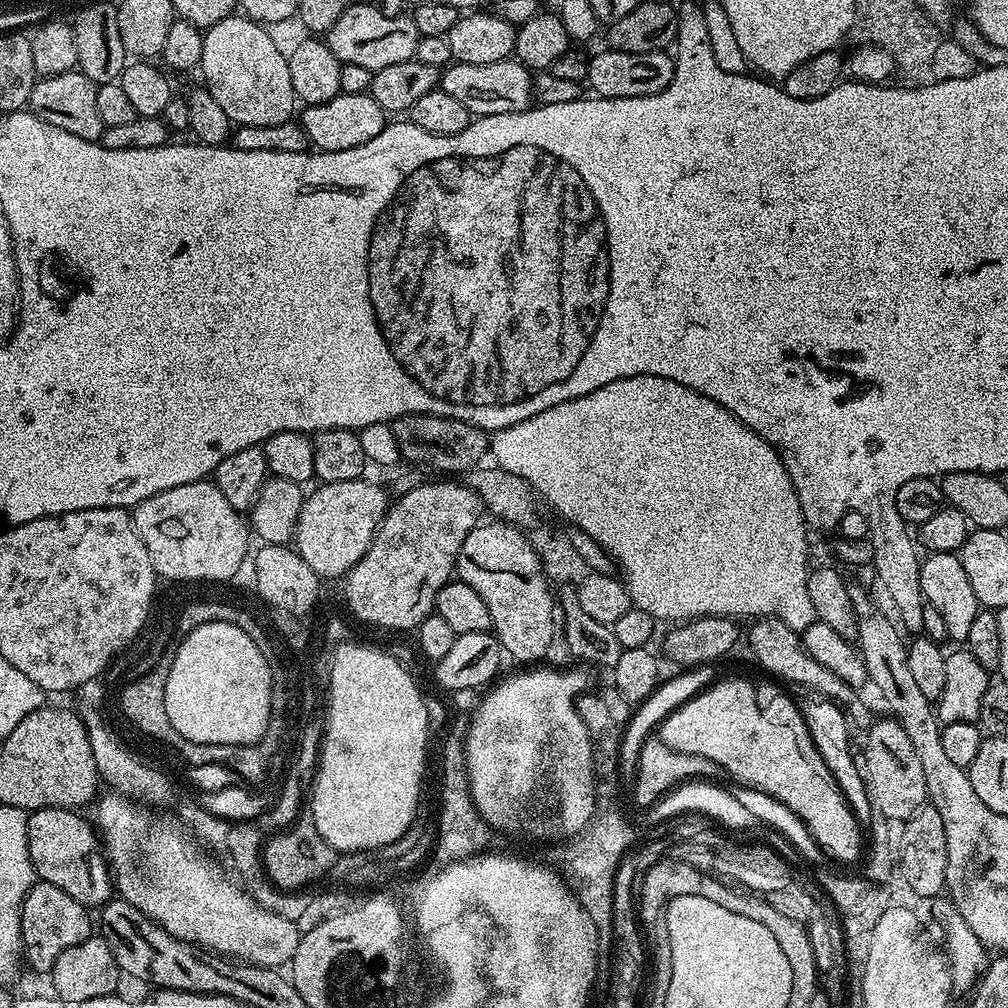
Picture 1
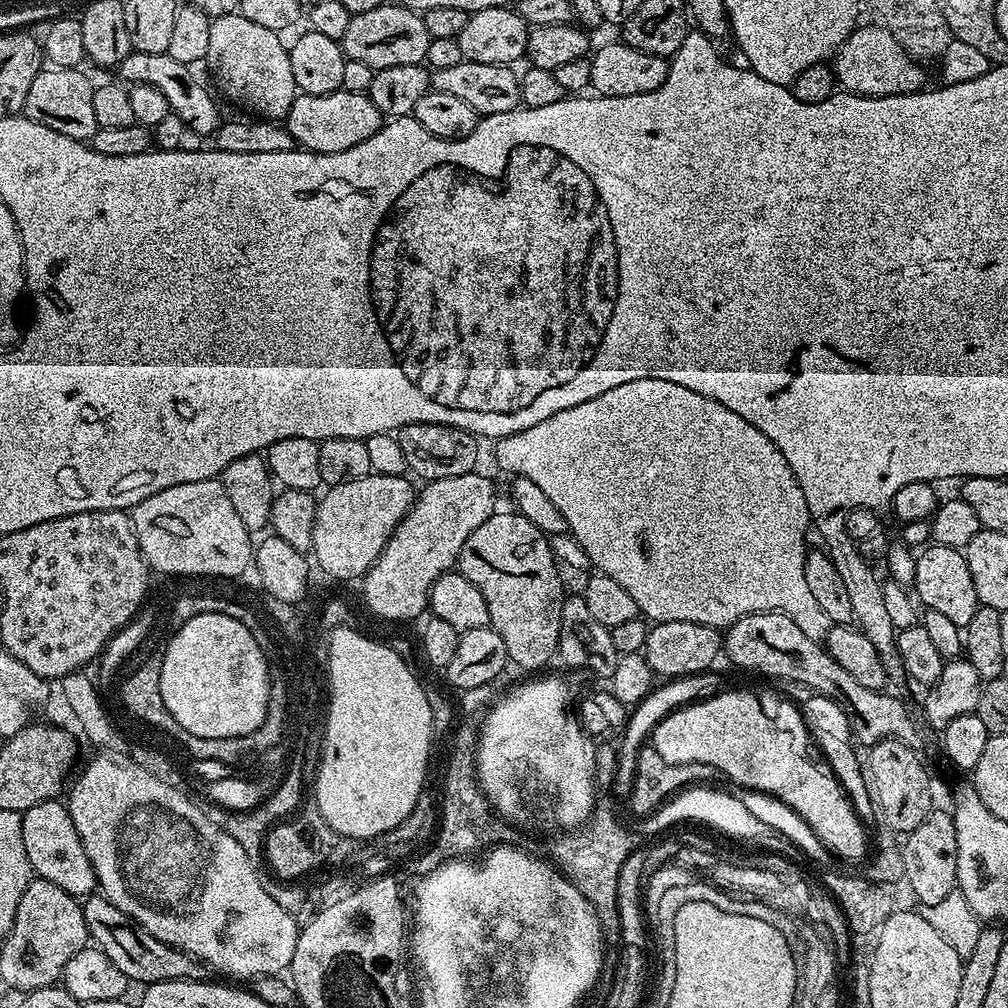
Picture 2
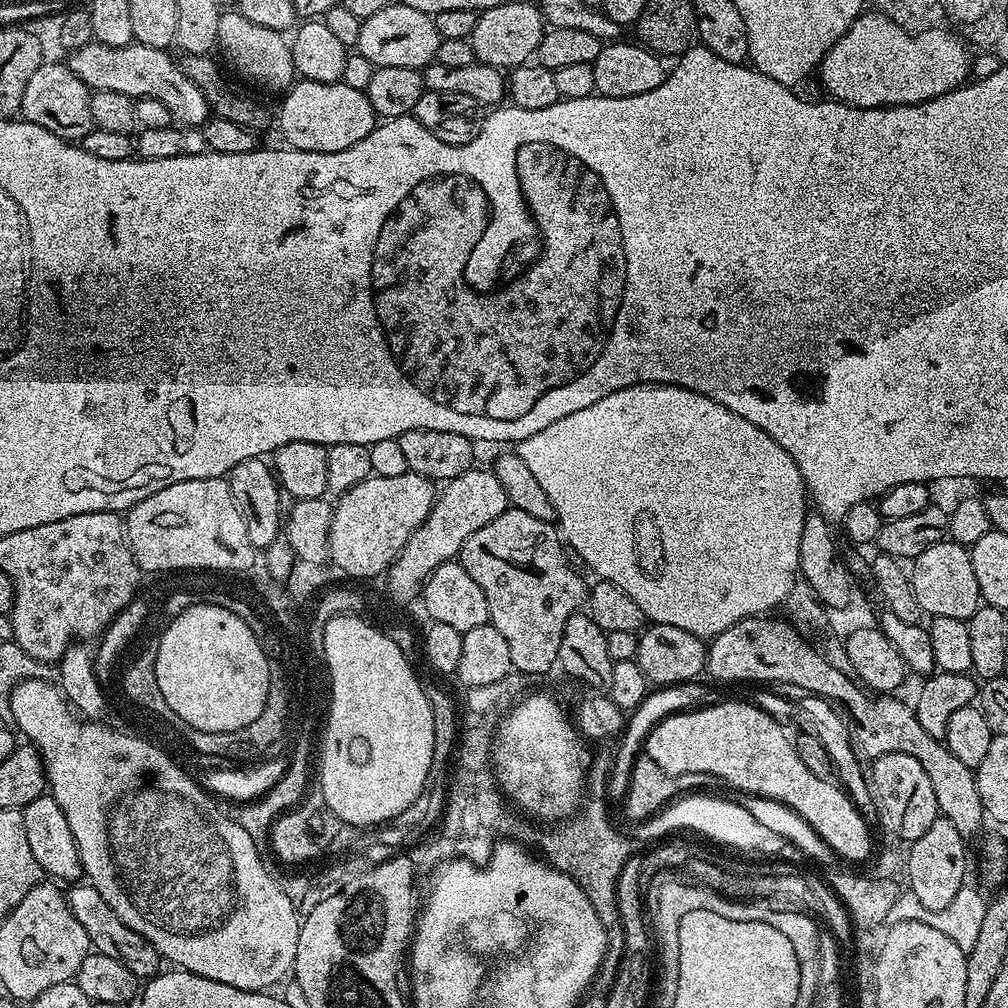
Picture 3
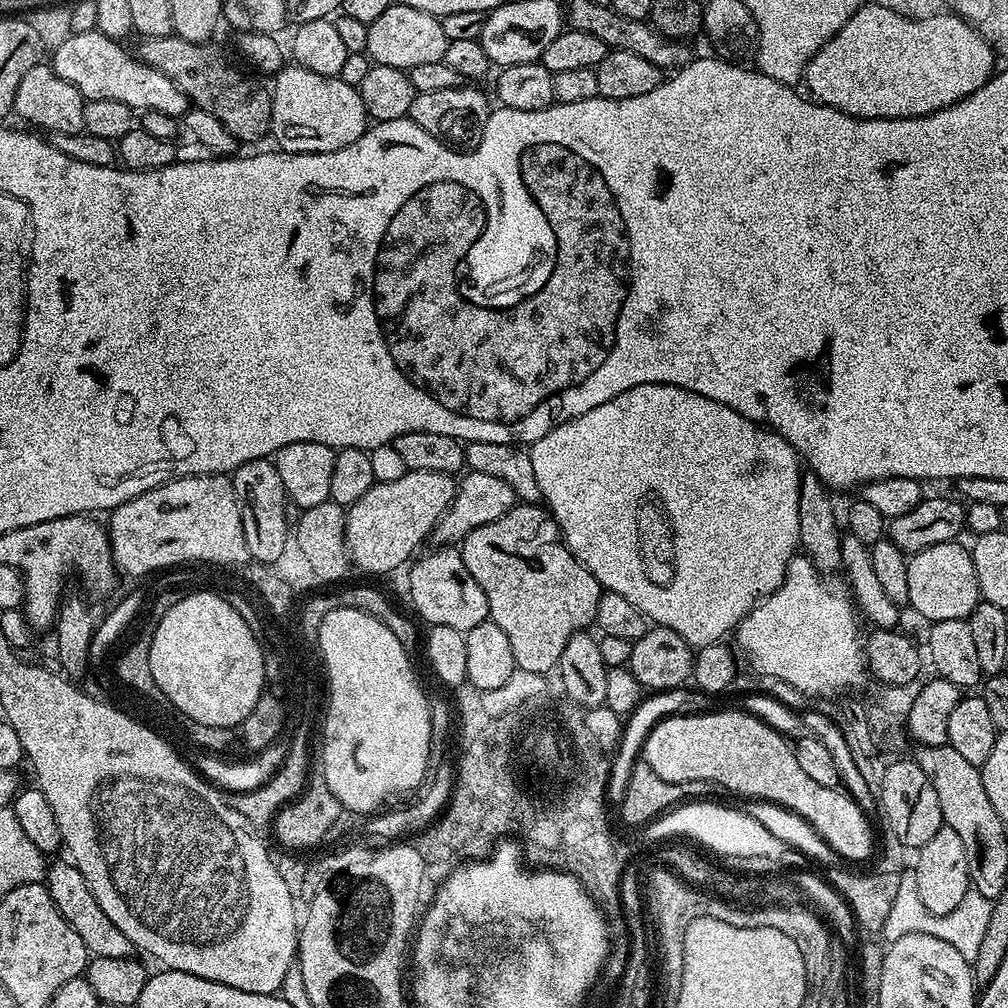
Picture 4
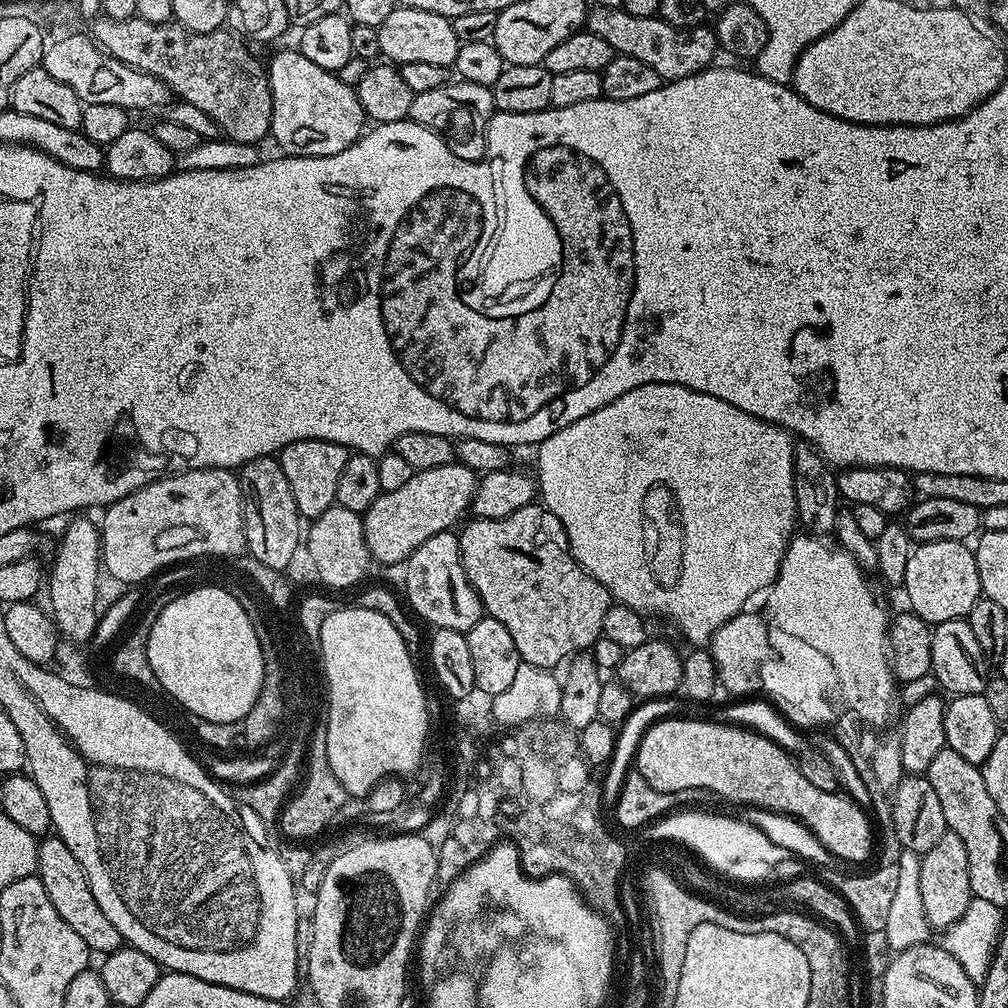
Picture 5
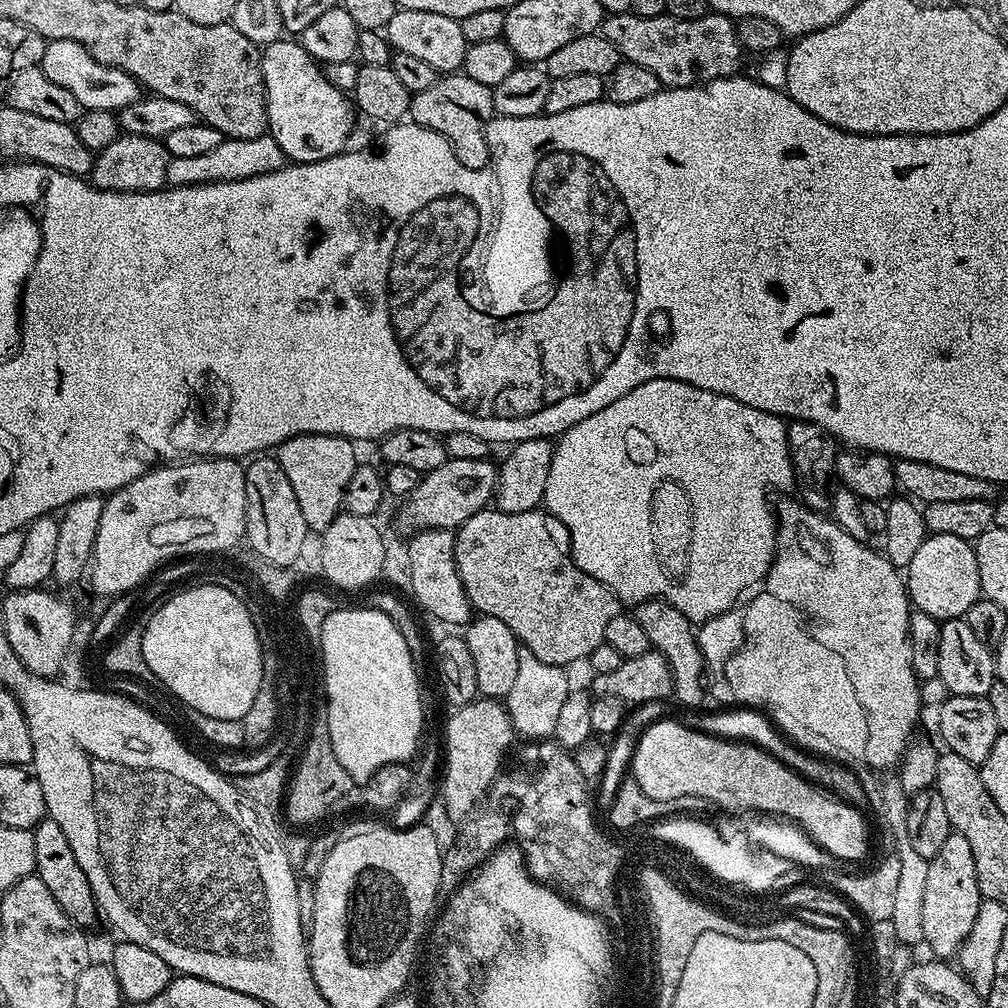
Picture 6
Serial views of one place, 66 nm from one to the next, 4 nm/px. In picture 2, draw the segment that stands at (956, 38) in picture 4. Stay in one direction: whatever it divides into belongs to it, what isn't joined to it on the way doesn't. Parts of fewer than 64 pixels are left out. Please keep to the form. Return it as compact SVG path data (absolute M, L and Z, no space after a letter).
M857 26L834 57L837 85L845 92L859 96L889 96L919 92L925 87L924 72L917 61L902 56L892 40L882 32Z

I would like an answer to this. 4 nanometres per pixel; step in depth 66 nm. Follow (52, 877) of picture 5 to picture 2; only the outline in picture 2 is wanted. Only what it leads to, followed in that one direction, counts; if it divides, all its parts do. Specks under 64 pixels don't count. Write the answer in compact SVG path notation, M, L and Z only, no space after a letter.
M93 894L83 901L84 917L86 918L86 930L90 937L91 943L95 947L102 950L102 954L106 954L106 958L110 958L110 962L114 962L114 966L118 966L118 970L122 970L122 974L126 974L129 981L140 983L140 986L149 984L157 984L158 982L166 982L167 980L204 980L206 974L205 965L196 960L190 954L179 952L176 948L166 946L166 942L158 942L158 938L154 938L154 934L150 934L142 926L138 926L126 914L122 914L122 910L118 910L118 906L114 906L106 899L103 894Z

